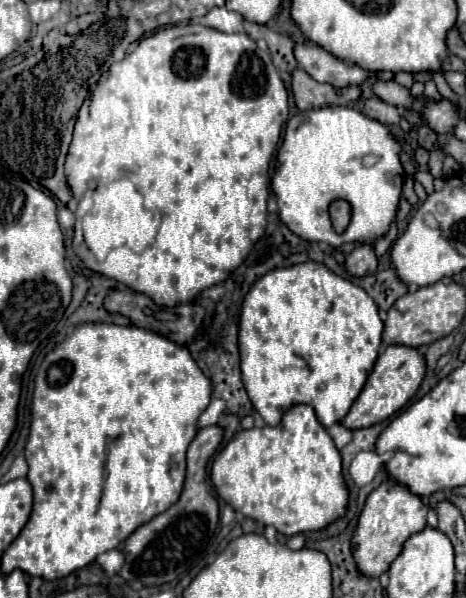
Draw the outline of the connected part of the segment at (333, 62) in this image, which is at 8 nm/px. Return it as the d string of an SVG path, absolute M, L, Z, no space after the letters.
M296 46L294 50L298 66L308 74L314 74L314 80L328 82L334 88L342 86L360 86L370 78L370 72L360 66L348 66L334 56L330 56L320 46Z

